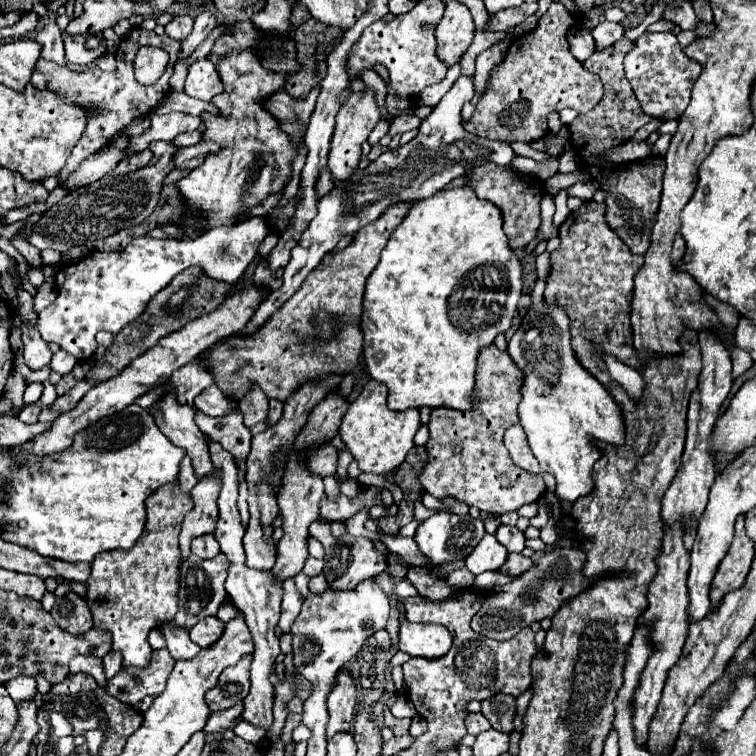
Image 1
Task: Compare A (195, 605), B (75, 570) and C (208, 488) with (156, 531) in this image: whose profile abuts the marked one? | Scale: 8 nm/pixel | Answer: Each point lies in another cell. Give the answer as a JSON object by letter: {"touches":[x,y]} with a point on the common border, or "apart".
{"A":{"touches":[177,590]},"B":{"touches":[89,572]},"C":{"touches":[180,526]}}

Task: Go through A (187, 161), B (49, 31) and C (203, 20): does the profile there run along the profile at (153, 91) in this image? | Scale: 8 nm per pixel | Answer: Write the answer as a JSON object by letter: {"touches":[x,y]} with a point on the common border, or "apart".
{"A":"apart","B":{"touches":[52,61]},"C":{"touches":[180,50]}}

